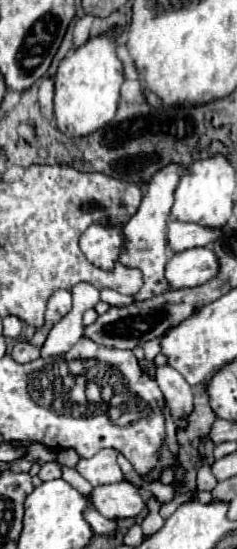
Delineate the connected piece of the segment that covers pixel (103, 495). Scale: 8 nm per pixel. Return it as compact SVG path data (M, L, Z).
M128 481L96 487L92 493L92 503L96 511L108 519L134 519L144 509L138 487Z

